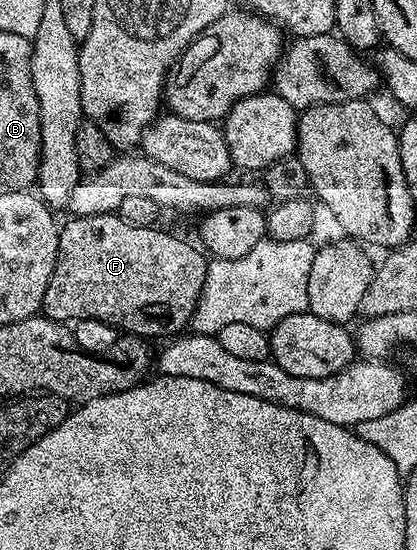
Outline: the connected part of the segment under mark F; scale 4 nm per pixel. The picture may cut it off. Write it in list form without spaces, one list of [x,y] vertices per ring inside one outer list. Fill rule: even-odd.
[[[118,212],[72,216],[70,220],[59,231],[59,254],[49,287],[45,287],[42,316],[64,323],[100,321],[103,325],[123,329],[119,331],[124,334],[144,339],[170,338],[182,334],[190,326],[205,287],[209,264],[202,248],[194,249],[189,242],[166,233],[163,227],[129,227],[119,218]]]

